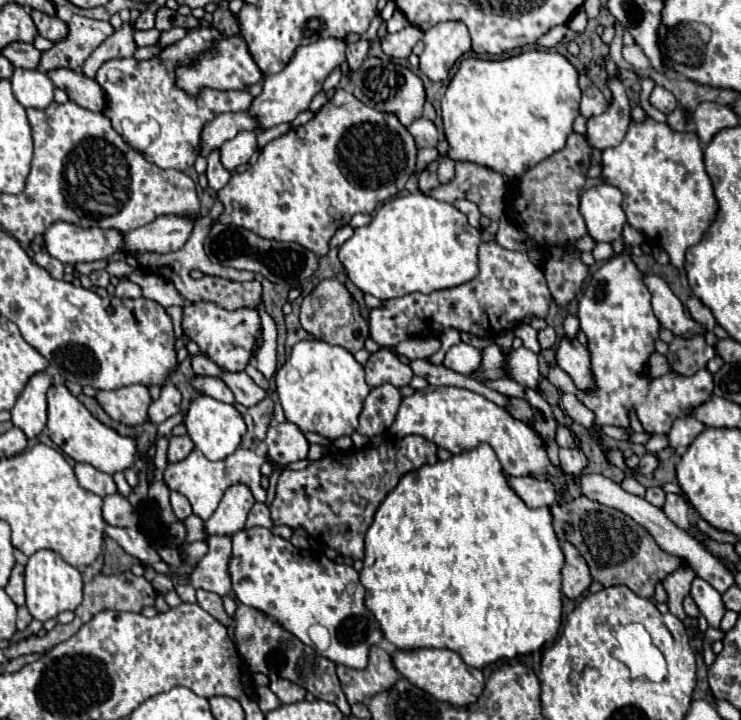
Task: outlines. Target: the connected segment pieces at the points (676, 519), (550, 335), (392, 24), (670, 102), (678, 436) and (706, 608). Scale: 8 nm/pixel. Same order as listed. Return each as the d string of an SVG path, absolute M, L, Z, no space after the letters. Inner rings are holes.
M667 494L663 512L679 528L683 528L683 530L689 528L689 524L691 524L691 520L689 520L689 506L683 500L683 496L679 496L679 494Z
M547 326L545 330L539 330L539 344L541 348L553 348L555 342L557 342L557 336L555 336L555 330L551 326Z
M395 10L395 14L391 16L391 20L387 22L387 32L399 32L401 28L405 28L409 24L409 20L405 18L405 14L401 10Z
M655 86L655 88L653 88L653 92L651 92L651 96L649 96L649 102L651 102L651 106L655 106L657 110L661 110L663 114L671 114L671 112L679 106L677 100L675 100L675 96L673 96L669 90L661 88L661 86Z
M687 416L687 418L677 418L673 422L673 428L669 432L669 442L673 448L689 446L701 432L705 430L705 424L701 424L697 418Z
M695 578L691 584L691 598L699 606L701 614L707 618L709 626L719 628L721 618L725 614L725 604L721 600L721 594L711 584L707 584L705 580Z

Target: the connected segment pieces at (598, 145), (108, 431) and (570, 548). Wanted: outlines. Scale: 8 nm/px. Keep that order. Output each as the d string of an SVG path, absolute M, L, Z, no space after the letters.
M609 76L607 86L613 94L609 110L601 116L593 116L587 120L585 138L587 138L589 146L595 150L605 150L605 148L617 146L623 140L627 126L631 122L631 106L625 96L625 88L623 88L621 80Z
M55 384L47 392L47 412L49 412L49 422L47 422L47 434L49 438L75 462L85 462L91 464L93 468L115 474L115 472L125 472L127 468L133 466L137 458L137 444L129 436L117 434L113 428L101 424L63 384Z
M569 542L561 544L565 554L565 566L561 570L563 576L563 594L567 598L579 598L591 584L589 568L583 560L583 556L577 552L577 548Z

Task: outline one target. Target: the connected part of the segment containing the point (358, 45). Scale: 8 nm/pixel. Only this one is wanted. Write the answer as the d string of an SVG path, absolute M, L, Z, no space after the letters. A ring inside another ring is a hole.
M363 38L359 42L347 44L347 64L351 70L357 70L361 66L361 62L367 56L367 50L369 50L369 42Z

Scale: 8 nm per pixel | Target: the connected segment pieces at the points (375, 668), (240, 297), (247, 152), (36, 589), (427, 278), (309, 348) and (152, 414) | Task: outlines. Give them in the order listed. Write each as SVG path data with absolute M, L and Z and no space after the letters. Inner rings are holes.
M371 646L367 668L355 670L339 664L337 676L341 680L349 704L355 704L355 702L369 700L377 692L389 690L397 682L399 672L395 670L391 656L383 648Z
M181 278L181 296L189 302L201 302L201 300L211 300L215 304L221 304L223 308L241 308L241 304L257 308L261 302L261 282L253 280L253 282L231 282L225 278L199 278L193 280L189 278Z
M239 132L235 138L227 140L221 148L221 164L231 172L241 164L247 164L253 150L255 150L257 142L255 142L255 132Z
M53 550L35 552L25 566L25 594L27 594L27 610L33 618L45 622L49 618L57 618L57 614L65 610L75 610L83 600L83 578L81 572L67 564Z
M415 192L385 202L371 224L355 228L355 234L339 248L339 260L359 290L391 300L411 292L431 294L473 280L479 272L479 244L481 232L469 226L465 214L453 204Z
M323 340L297 342L275 380L285 418L303 432L317 432L331 440L355 432L363 400L371 390L365 382L365 368L355 356L345 348Z
M165 382L161 388L161 396L153 400L149 406L149 420L153 424L165 422L167 418L179 412L179 404L181 404L181 392L171 382Z

